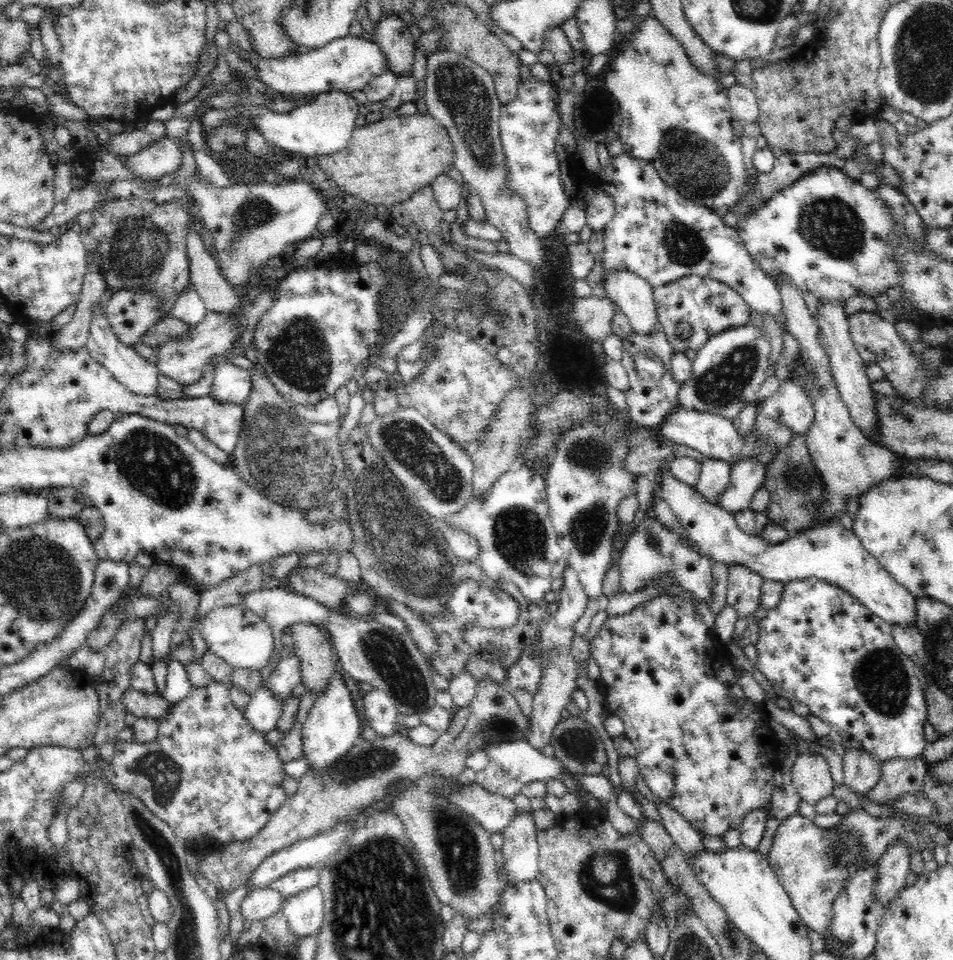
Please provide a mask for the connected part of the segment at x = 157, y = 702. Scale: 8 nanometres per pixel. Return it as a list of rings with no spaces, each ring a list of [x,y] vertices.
[[[132,687],[124,692],[122,701],[124,701],[124,707],[126,707],[128,713],[158,721],[164,720],[164,714],[168,714],[168,706],[170,706],[163,695],[144,694]]]

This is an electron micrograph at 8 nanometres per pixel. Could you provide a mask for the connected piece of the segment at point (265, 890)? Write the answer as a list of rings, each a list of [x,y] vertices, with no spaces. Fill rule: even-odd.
[[[269,886],[253,888],[241,902],[243,920],[262,921],[270,915],[279,914],[284,900],[284,896]]]

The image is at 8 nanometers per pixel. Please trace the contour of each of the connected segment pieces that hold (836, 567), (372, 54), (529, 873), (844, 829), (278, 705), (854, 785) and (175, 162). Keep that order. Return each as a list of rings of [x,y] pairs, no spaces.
[[[662,468],[653,479],[656,482],[658,495],[676,514],[680,525],[688,533],[688,538],[692,539],[692,543],[699,548],[702,556],[721,562],[727,567],[734,566],[734,564],[745,566],[766,580],[780,583],[816,577],[848,592],[889,625],[916,626],[917,599],[904,586],[894,580],[894,577],[884,566],[864,548],[854,532],[846,530],[840,523],[830,522],[822,527],[802,530],[802,532],[786,539],[785,542],[776,543],[776,546],[772,546],[764,542],[758,535],[749,536],[742,532],[734,515],[703,498],[703,495],[697,492],[695,486],[680,483],[667,468]]]
[[[346,36],[330,42],[326,47],[307,50],[298,56],[280,58],[261,58],[252,48],[250,52],[243,52],[238,46],[230,46],[230,51],[238,55],[246,64],[254,64],[262,84],[281,94],[302,94],[314,96],[320,92],[342,90],[351,94],[362,90],[375,76],[388,70],[387,61],[382,55],[378,44],[373,40],[364,40],[362,37]]]
[[[516,810],[503,834],[503,866],[512,884],[532,882],[538,874],[539,848],[532,812]]]
[[[862,808],[850,810],[842,816],[836,827],[821,829],[796,812],[778,826],[768,850],[768,861],[780,884],[788,891],[800,920],[824,936],[824,939],[828,939],[828,943],[836,943],[837,940],[829,934],[832,902],[840,890],[844,890],[846,880],[856,874],[858,868],[876,864],[880,856],[890,848],[890,844],[898,840],[905,842],[912,856],[916,852],[924,852],[928,848],[934,851],[936,848],[932,834],[918,820],[914,822],[906,817],[876,817]]]
[[[262,684],[246,705],[244,717],[250,721],[250,725],[257,732],[265,734],[275,728],[276,722],[280,718],[280,712],[282,712],[282,704],[284,704],[284,699],[276,697],[274,692]]]
[[[846,749],[843,772],[846,786],[859,796],[866,795],[879,781],[881,762],[862,749]]]
[[[168,137],[156,140],[136,154],[127,155],[122,161],[138,180],[158,180],[165,174],[172,174],[183,161],[183,148]]]

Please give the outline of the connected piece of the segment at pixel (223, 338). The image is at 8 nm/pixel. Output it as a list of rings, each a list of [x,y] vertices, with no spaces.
[[[207,312],[204,318],[196,326],[193,326],[192,330],[188,330],[188,334],[182,334],[180,338],[172,338],[172,340],[160,344],[160,346],[154,346],[157,352],[156,367],[159,370],[159,374],[176,380],[182,386],[196,384],[202,378],[207,361],[214,356],[224,355],[227,351],[230,351],[233,348],[234,340],[240,334],[242,334],[242,325],[240,325],[238,319],[232,319],[228,314]]]

